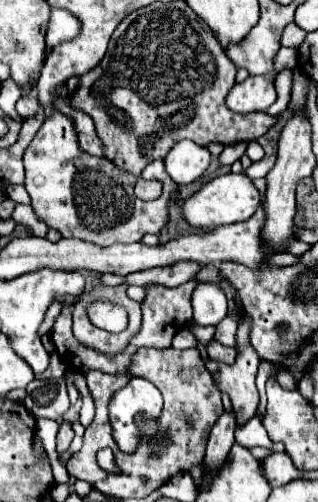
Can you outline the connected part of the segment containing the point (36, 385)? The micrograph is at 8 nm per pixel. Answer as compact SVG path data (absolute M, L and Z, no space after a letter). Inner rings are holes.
M33 379L27 385L27 397L23 405L35 417L47 417L55 421L63 419L65 411L71 405L65 379L49 379L49 381Z

